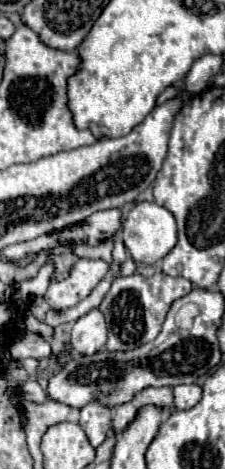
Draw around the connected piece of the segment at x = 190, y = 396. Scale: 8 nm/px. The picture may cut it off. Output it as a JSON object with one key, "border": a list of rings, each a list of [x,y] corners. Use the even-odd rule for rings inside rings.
{"border":[[[194,383],[192,385],[176,385],[172,391],[174,391],[174,407],[176,409],[190,409],[202,397],[200,385],[194,385]]]}

